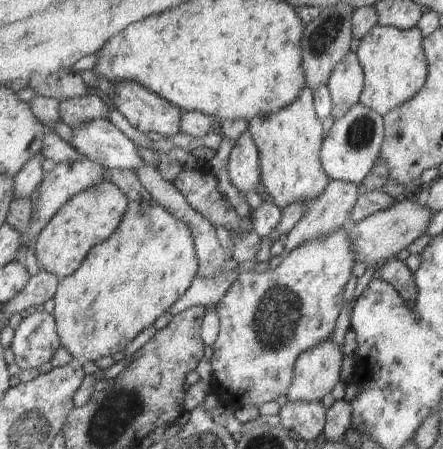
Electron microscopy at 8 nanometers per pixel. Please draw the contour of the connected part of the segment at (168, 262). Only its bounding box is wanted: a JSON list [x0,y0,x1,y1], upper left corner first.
[51,198,199,363]

